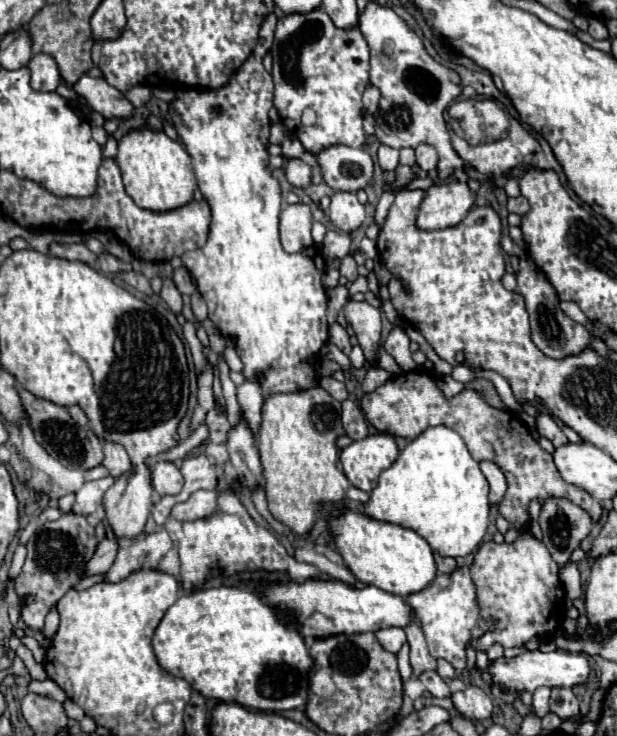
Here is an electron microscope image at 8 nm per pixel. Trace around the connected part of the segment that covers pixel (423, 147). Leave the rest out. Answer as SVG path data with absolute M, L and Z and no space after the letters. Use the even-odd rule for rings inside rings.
M420 144L416 148L416 164L422 170L434 170L438 164L438 152L430 144Z

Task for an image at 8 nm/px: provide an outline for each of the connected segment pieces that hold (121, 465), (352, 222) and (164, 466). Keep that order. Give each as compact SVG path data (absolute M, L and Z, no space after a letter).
M106 442L104 444L104 462L102 462L102 466L114 478L118 478L120 474L124 474L124 472L128 472L132 468L130 458L128 458L124 446L116 444L116 442Z
M336 192L330 202L330 220L342 232L354 232L364 222L364 206L352 192Z
M158 462L152 472L152 486L160 496L166 494L178 494L182 490L184 478L180 474L180 468L174 462Z

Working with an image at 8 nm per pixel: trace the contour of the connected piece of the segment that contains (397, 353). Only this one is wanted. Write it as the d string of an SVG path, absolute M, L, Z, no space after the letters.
M394 326L392 332L388 334L386 342L384 342L384 348L390 356L394 356L394 360L398 360L398 364L402 366L402 370L410 372L410 370L416 370L418 364L412 360L412 354L408 350L408 336L404 334L404 330L400 326Z

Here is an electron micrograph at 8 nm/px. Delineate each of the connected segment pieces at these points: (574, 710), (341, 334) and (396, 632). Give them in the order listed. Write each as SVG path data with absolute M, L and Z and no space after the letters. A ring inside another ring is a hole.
M552 688L552 696L550 696L550 712L554 712L556 716L560 716L562 720L576 718L576 716L580 714L578 698L576 698L574 692L568 690L568 688Z
M332 324L330 326L330 342L336 344L342 352L350 352L352 350L352 344L348 340L348 332L340 324Z
M382 628L382 630L378 630L376 632L376 638L378 638L378 642L386 648L386 650L390 650L390 652L398 652L400 650L400 646L406 642L406 634L404 634L404 630L402 628Z

